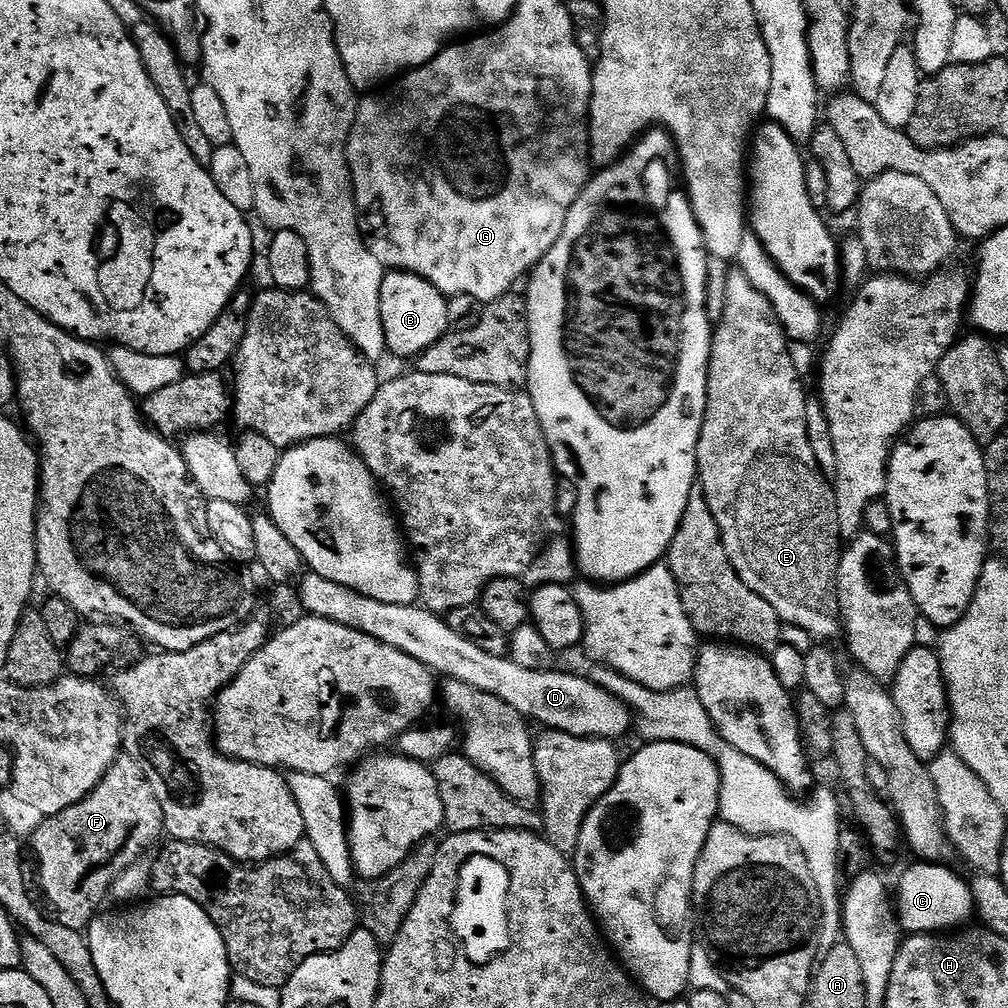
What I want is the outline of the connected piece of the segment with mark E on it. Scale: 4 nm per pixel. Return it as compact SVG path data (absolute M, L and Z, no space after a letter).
M733 270L724 284L724 313L720 316L720 324L715 325L712 334L712 353L708 359L708 394L704 397L704 415L700 421L700 437L696 443L696 474L698 488L702 493L706 506L714 518L720 531L720 541L726 550L728 560L733 570L770 606L785 625L792 625L806 631L817 641L828 640L838 632L838 620L834 615L834 593L836 591L836 565L838 563L838 548L836 552L836 493L833 485L826 477L825 469L814 458L814 450L810 446L808 437L808 423L806 422L807 401L804 400L804 388L800 385L801 373L797 371L795 362L790 354L790 341L783 328L776 323L772 315L770 302L754 286L744 273Z

